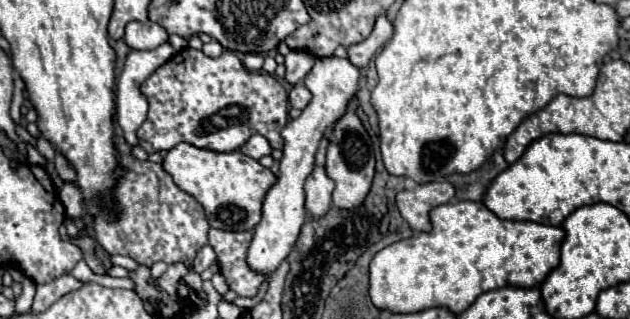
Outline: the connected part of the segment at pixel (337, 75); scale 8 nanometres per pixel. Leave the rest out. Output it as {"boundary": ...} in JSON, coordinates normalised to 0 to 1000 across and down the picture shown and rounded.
{"boundary":[[[517,179],[502,185],[495,223],[486,235],[483,266],[495,285],[495,317],[479,348],[473,373],[460,373],[457,392],[448,404],[451,429],[451,492],[444,498],[444,549],[438,580],[422,605],[419,649],[416,649],[416,693],[403,718],[400,762],[394,774],[394,837],[413,862],[429,862],[441,843],[441,831],[460,799],[467,781],[467,762],[476,737],[479,699],[486,693],[483,661],[483,567],[498,530],[498,486],[505,467],[505,448],[517,411],[517,398],[530,392],[546,354],[552,323],[562,310],[562,298],[571,279],[578,235],[556,185],[543,179]]]}

